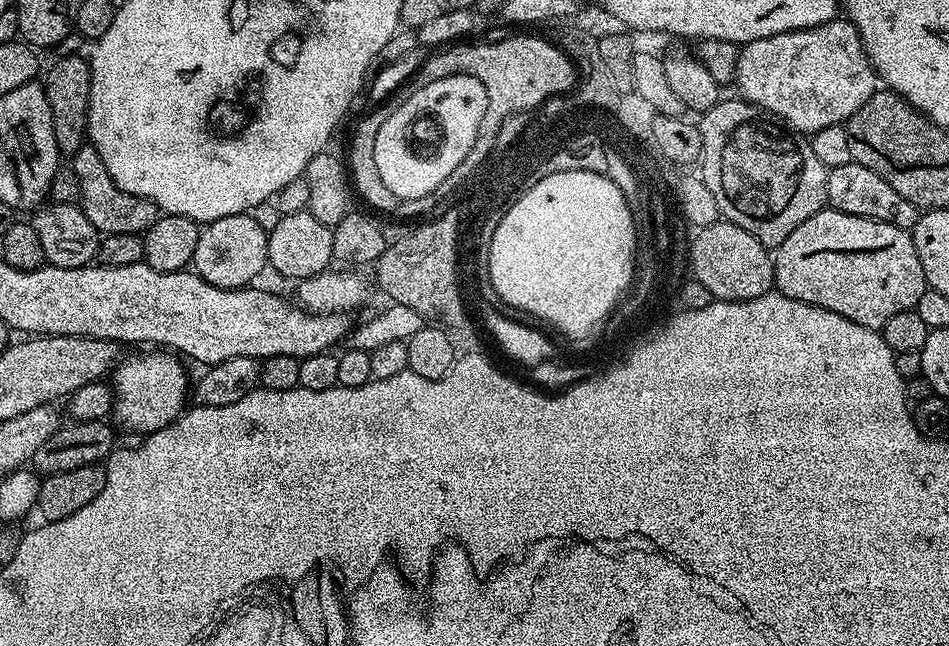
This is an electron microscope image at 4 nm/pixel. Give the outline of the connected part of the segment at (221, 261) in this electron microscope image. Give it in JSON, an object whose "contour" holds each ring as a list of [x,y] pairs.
{"contour":[[[251,214],[227,216],[203,225],[191,267],[197,276],[219,288],[246,288],[263,268],[269,267],[268,233],[254,222]]]}

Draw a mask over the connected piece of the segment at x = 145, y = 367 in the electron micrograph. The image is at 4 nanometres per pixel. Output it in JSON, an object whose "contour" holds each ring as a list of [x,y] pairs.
{"contour":[[[176,354],[164,355],[168,356],[125,355],[117,363],[110,376],[115,400],[114,420],[117,425],[120,423],[122,427],[139,434],[157,432],[162,430],[162,426],[177,420],[180,413],[185,411],[189,403],[188,396],[190,400],[190,380],[188,384],[185,361]]]}

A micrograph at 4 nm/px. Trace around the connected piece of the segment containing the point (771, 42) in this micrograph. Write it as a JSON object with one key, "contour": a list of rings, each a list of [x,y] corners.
{"contour":[[[837,18],[813,28],[774,34],[743,45],[736,58],[737,88],[743,99],[757,104],[777,121],[800,134],[811,134],[826,126],[844,124],[878,90],[878,77],[860,41],[859,30],[847,18]]]}

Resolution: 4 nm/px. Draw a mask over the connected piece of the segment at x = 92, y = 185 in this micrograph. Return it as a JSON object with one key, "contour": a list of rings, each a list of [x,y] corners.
{"contour":[[[91,146],[78,149],[75,156],[71,157],[70,166],[74,174],[78,174],[80,187],[80,209],[90,218],[97,232],[104,236],[110,234],[134,234],[135,236],[146,233],[154,222],[159,220],[162,213],[154,202],[141,196],[126,194],[126,190],[119,188],[110,178],[110,170],[106,170],[106,162],[98,154],[98,150]]]}

